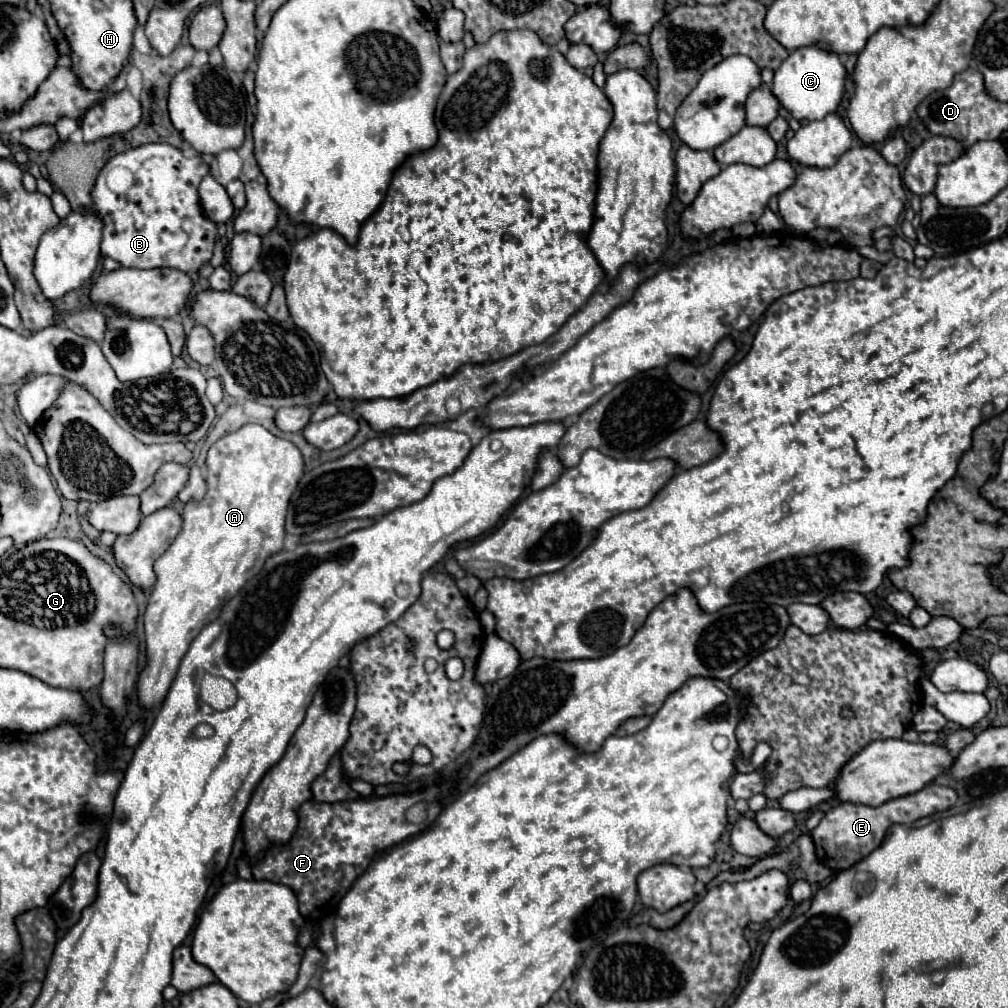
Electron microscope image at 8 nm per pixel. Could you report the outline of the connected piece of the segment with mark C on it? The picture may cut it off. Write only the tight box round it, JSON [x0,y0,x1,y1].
[772,45,846,121]

